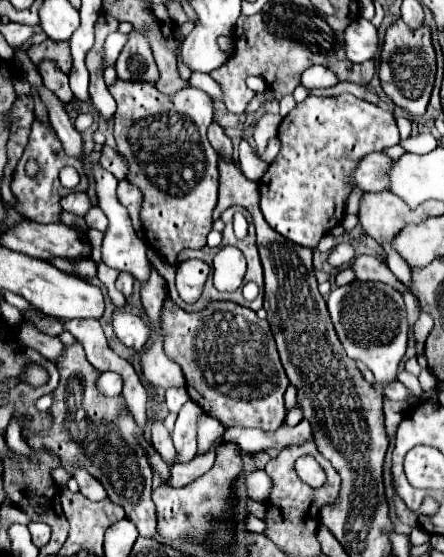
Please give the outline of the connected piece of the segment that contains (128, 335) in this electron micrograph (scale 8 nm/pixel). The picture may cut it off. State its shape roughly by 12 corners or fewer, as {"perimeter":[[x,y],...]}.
{"perimeter":[[125,307],[113,311],[113,331],[141,351],[149,327]]}

